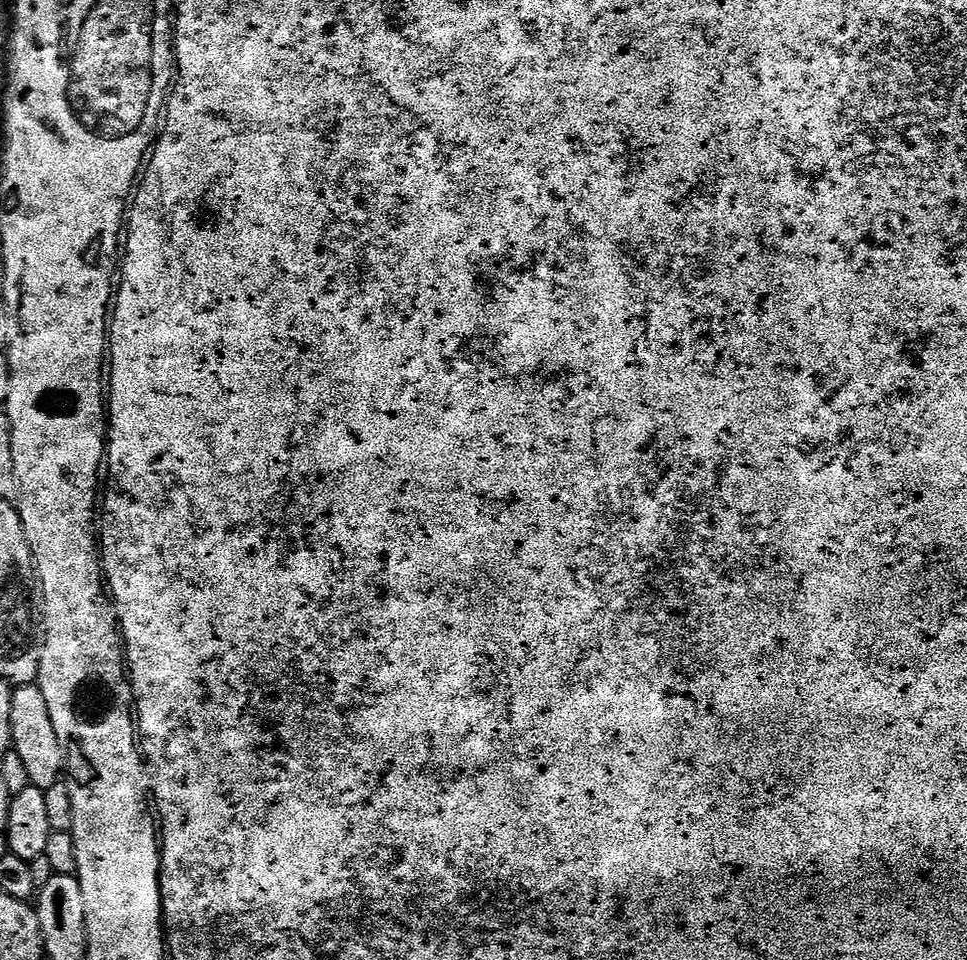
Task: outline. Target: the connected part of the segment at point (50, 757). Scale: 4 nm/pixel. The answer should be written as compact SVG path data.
M35 683L26 684L13 691L10 707L12 709L11 747L18 754L18 758L22 758L22 763L26 766L26 774L30 774L31 787L47 790L65 775L66 747L54 730L54 722L48 713L46 698L42 696L42 690Z

